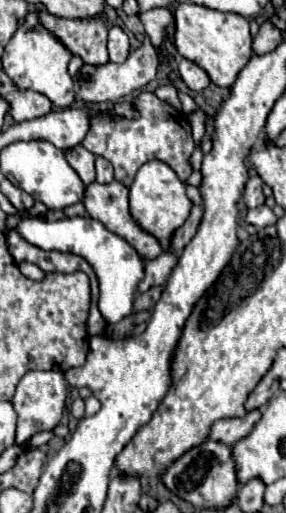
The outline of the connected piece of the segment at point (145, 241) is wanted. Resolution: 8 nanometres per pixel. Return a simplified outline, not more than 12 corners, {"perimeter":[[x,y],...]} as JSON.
{"perimeter":[[118,181],[86,187],[92,219],[124,237],[144,261],[160,243],[130,217],[128,189]]}

